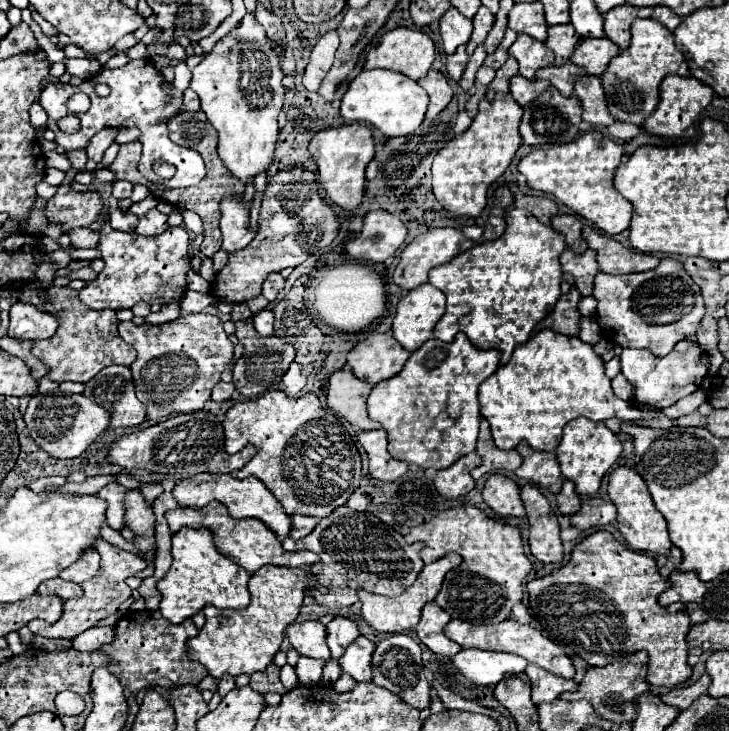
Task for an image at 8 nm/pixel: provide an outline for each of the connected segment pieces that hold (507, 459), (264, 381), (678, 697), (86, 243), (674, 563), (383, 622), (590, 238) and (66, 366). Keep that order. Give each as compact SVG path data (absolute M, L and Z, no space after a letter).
M482 418L480 420L480 434L478 434L478 448L476 454L482 458L482 464L472 470L472 478L478 480L484 474L494 474L498 470L516 470L522 464L522 456L516 450L500 450L496 448L490 424Z
M250 318L236 322L236 338L244 346L244 352L234 366L234 386L236 386L236 390L240 394L244 394L246 398L258 398L264 392L268 392L272 388L278 388L282 376L286 374L288 366L292 364L292 360L296 356L294 346L286 344L278 336L260 336L258 332L254 332L254 326L252 326Z
M704 674L704 676L702 676L698 682L694 682L692 686L672 688L670 692L666 692L666 694L662 696L662 700L664 700L664 704L668 704L668 706L674 706L674 708L678 708L678 710L686 710L686 708L692 706L692 702L694 702L698 696L702 696L702 694L708 692L708 686L710 686L710 676Z
M72 228L68 232L74 248L96 248L98 246L98 232L92 228Z
M672 546L670 554L668 554L668 562L664 564L664 568L660 568L660 574L662 574L664 578L668 578L668 576L670 576L670 572L678 568L678 564L680 564L680 562L682 562L682 550L680 550L680 548L676 548L676 546Z
M446 554L444 558L432 562L432 564L426 564L422 568L422 572L418 574L416 582L404 590L400 596L396 598L386 598L386 596L378 596L378 594L368 594L364 590L358 590L358 598L362 602L362 616L364 620L378 632L386 632L386 634L398 634L398 632L404 632L404 630L410 630L418 624L420 620L420 612L424 608L424 604L432 602L436 598L436 594L440 592L440 586L442 586L442 580L446 576L448 570L460 566L462 562L462 556L460 554Z
M590 226L582 228L582 238L588 242L588 246L592 250L596 250L596 260L598 260L602 272L608 272L608 274L646 272L646 270L652 270L660 264L658 256L624 248L614 238L600 234Z
M70 286L58 288L58 292L70 292L70 298L64 302L64 312L58 312L60 326L56 334L48 340L34 342L32 354L46 362L50 368L48 378L54 382L88 382L96 376L102 368L112 364L130 366L136 360L136 350L126 344L118 334L120 320L116 318L114 310L92 310L80 298L78 292Z

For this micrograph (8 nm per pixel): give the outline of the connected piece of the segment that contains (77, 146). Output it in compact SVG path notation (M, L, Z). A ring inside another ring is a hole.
M132 60L130 64L122 66L122 68L116 68L116 70L108 70L108 68L102 68L100 74L96 74L92 80L86 80L84 84L72 88L70 84L64 84L66 90L60 90L58 92L58 86L60 82L50 82L44 90L42 90L42 96L40 96L40 104L42 108L46 110L48 114L48 128L56 134L56 142L66 150L66 152L72 152L72 150L84 150L88 144L90 144L90 138L100 130L100 128L138 128L140 130L140 144L142 144L142 158L140 158L140 174L144 178L148 178L150 182L154 184L164 184L168 188L186 188L186 186L194 186L202 180L202 176L206 174L206 168L204 168L204 161L200 154L193 149L176 146L170 138L168 138L168 120L178 116L182 112L182 92L176 90L176 88L162 88L164 84L164 76L160 70L154 68L154 64L150 60ZM96 84L108 84L110 86L110 94L108 96L98 96L94 92L94 86ZM76 92L84 92L90 96L90 110L86 114L80 114L80 122L82 122L82 128L80 132L76 134L66 134L62 132L56 122L64 116L68 116L68 108L66 108L66 102L72 94ZM154 160L166 160L168 164L174 164L176 166L176 176L170 178L170 180L164 180L160 178L154 170L152 170L152 162Z

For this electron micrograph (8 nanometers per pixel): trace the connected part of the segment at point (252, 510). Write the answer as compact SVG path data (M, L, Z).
M206 472L206 474L200 474L200 476L188 478L184 482L178 482L174 486L174 498L176 498L176 502L180 506L192 506L192 508L200 508L200 506L206 506L212 500L218 500L220 504L224 504L228 508L228 514L232 518L258 518L272 532L276 532L278 538L286 538L290 534L290 530L292 530L292 522L282 512L280 502L254 476L244 478L244 480L236 480L230 474L208 474Z

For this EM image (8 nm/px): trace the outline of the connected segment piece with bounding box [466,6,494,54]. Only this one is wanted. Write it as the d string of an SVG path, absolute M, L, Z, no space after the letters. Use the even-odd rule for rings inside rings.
M480 6L480 10L478 10L476 16L472 18L472 22L474 22L474 32L472 32L472 38L470 38L468 46L466 46L468 54L472 54L474 48L486 40L486 34L488 34L488 32L492 30L492 26L494 26L494 14L488 12L486 6Z

